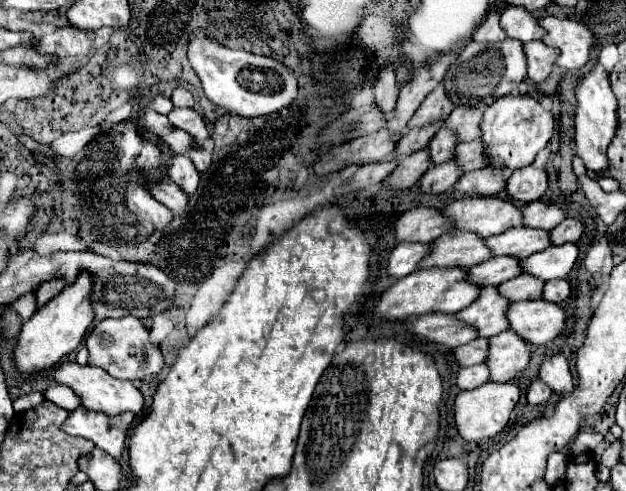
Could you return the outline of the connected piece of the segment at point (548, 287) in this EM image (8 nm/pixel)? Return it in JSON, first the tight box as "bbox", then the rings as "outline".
{"bbox":[545,279,573,303],"outline":[[[553,279],[545,283],[545,299],[547,301],[555,301],[555,303],[563,303],[565,299],[569,299],[573,293],[573,285],[567,279]]]}

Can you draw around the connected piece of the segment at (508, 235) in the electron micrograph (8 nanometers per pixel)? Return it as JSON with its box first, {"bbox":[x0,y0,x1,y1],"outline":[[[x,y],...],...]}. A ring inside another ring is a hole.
{"bbox":[487,227,551,257],"outline":[[[513,227],[511,231],[505,231],[503,235],[493,235],[487,239],[487,245],[491,247],[493,255],[515,255],[515,257],[529,257],[533,253],[539,253],[551,245],[549,231],[545,229],[533,229],[533,227]]]}

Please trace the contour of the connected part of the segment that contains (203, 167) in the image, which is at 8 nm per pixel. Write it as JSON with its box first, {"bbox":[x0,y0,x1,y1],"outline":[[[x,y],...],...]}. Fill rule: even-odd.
{"bbox":[191,141,213,173],"outline":[[[205,141],[205,147],[193,151],[191,161],[193,161],[193,165],[197,167],[197,171],[205,173],[205,171],[211,167],[211,155],[213,155],[213,149],[211,149],[211,143],[209,143],[209,141]]]}

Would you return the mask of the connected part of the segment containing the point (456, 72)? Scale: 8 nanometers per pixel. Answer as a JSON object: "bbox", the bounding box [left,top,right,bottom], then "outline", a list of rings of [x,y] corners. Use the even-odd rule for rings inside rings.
{"bbox":[445,39,527,107],"outline":[[[505,39],[499,43],[477,43],[471,41],[459,55],[445,75],[445,89],[455,105],[489,107],[499,97],[513,93],[519,83],[527,77],[527,55],[519,39]]]}

